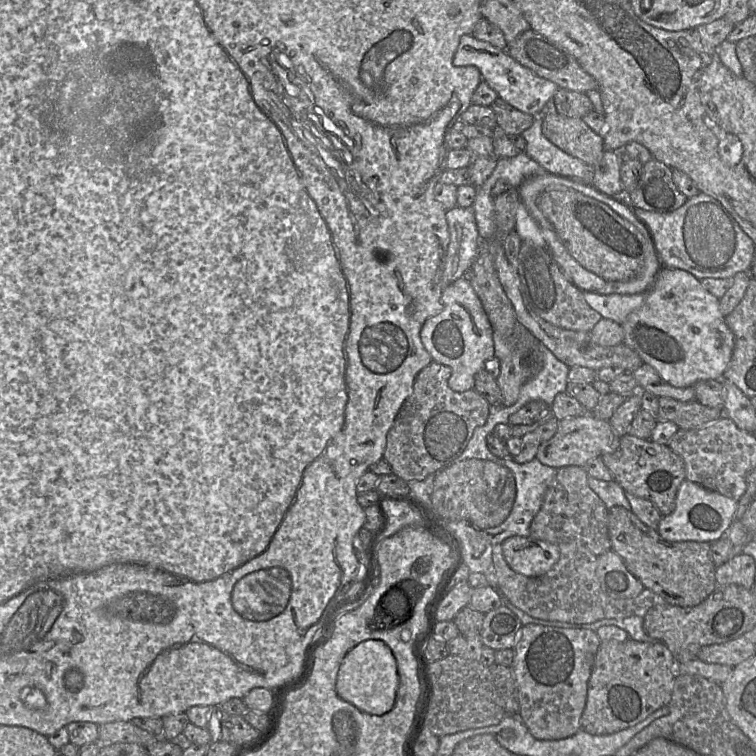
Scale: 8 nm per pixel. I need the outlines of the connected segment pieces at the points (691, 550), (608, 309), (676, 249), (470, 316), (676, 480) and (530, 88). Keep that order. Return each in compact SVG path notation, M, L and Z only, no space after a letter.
M614 506L608 511L608 534L611 549L624 561L628 570L649 589L675 606L694 607L718 586L716 566L711 558L713 542L664 540L655 529L642 523L631 511Z
M584 292L586 302L603 318L622 324L628 315L645 301L645 293L621 295L603 295L596 292Z
M699 192L697 195L688 198L680 208L668 213L632 207L628 198L624 198L627 200L629 208L632 208L636 218L648 228L662 266L683 269L699 280L704 278L730 278L739 272L750 271L755 253L754 242L729 210L715 197Z
M467 277L457 279L443 290L442 303L442 311L423 324L421 341L435 362L451 368L450 389L465 392L473 389L475 374L484 369L485 362L495 357L493 329Z
M625 434L620 437L619 451L601 458L625 492L651 501L662 516L674 511L678 489L686 479L686 467L682 457L668 445Z
M465 34L460 38L452 63L458 67L475 66L479 69L482 80L496 91L500 98L514 108L533 116L541 114L546 103L554 97L559 89L554 82L537 76L529 68L518 63L506 50L500 50L471 34Z

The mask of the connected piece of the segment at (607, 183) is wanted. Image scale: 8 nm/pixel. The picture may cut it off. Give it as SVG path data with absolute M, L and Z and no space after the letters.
M605 150L602 160L594 167L594 178L592 185L600 192L611 196L623 195L620 169L622 154L620 151Z

